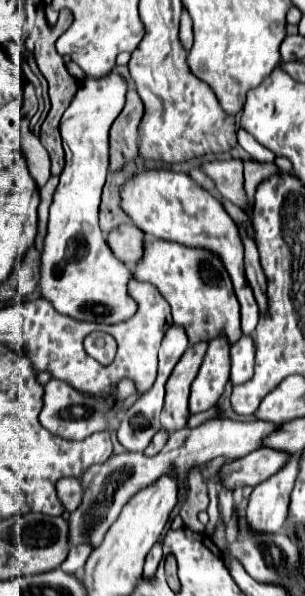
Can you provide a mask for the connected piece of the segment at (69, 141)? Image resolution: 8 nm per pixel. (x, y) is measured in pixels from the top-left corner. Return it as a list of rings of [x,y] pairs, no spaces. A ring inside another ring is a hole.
[[[115,71],[99,79],[85,79],[79,85],[77,95],[73,97],[71,105],[67,107],[61,119],[61,137],[65,149],[65,169],[61,173],[61,181],[53,195],[51,217],[49,217],[49,231],[45,237],[45,251],[41,253],[41,279],[39,289],[45,299],[49,299],[57,311],[81,319],[81,321],[95,321],[95,323],[121,323],[135,315],[137,303],[127,295],[127,283],[133,279],[131,269],[125,263],[119,263],[115,255],[111,255],[111,247],[107,247],[107,239],[97,223],[99,199],[101,189],[105,183],[107,167],[109,167],[109,129],[117,115],[125,105],[127,93],[127,79]]]

